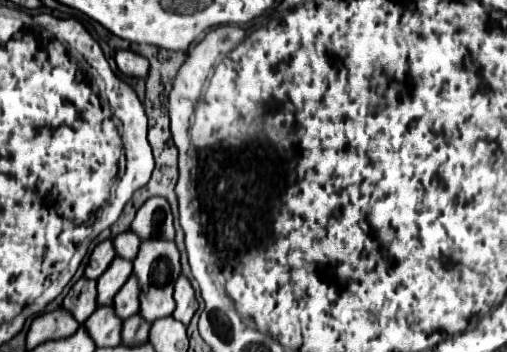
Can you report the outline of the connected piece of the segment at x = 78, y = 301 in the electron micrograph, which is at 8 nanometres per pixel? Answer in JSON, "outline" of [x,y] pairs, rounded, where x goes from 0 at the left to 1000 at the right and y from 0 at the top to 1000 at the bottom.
{"outline":[[[170,787],[154,793],[138,832],[126,844],[126,872],[146,895],[154,918],[166,918],[185,878],[193,872],[189,861],[189,798],[178,798]]]}

